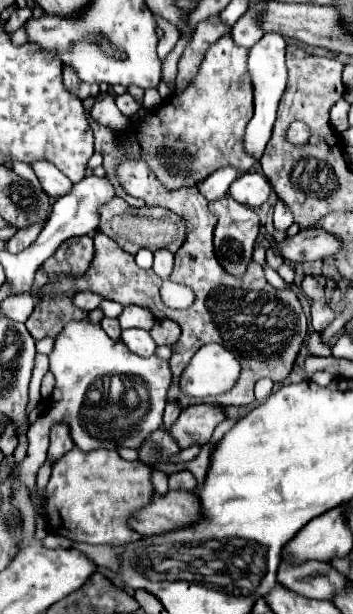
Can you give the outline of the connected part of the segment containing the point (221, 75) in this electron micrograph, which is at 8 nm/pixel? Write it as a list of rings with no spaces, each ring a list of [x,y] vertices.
[[[224,35],[206,51],[206,55],[198,67],[198,73],[192,77],[192,81],[180,93],[164,99],[158,107],[150,109],[144,123],[132,121],[130,127],[126,127],[124,131],[114,131],[110,127],[102,127],[100,123],[94,123],[94,119],[90,119],[90,115],[88,115],[88,123],[90,123],[92,133],[94,133],[94,149],[96,149],[96,153],[102,153],[106,179],[114,185],[114,191],[118,197],[122,197],[130,205],[136,205],[136,207],[142,205],[138,199],[128,197],[116,179],[114,165],[118,161],[118,153],[120,153],[120,159],[130,157],[130,159],[146,161],[150,171],[158,177],[158,181],[166,189],[194,187],[202,179],[206,179],[210,173],[214,173],[216,169],[226,167],[226,165],[238,167],[244,173],[252,171],[258,165],[258,161],[252,155],[246,155],[246,151],[242,147],[244,131],[246,131],[246,125],[248,125],[250,115],[254,111],[254,107],[252,107],[252,81],[250,81],[250,75],[246,69],[246,57],[248,57],[248,49],[234,47],[232,37]]]

